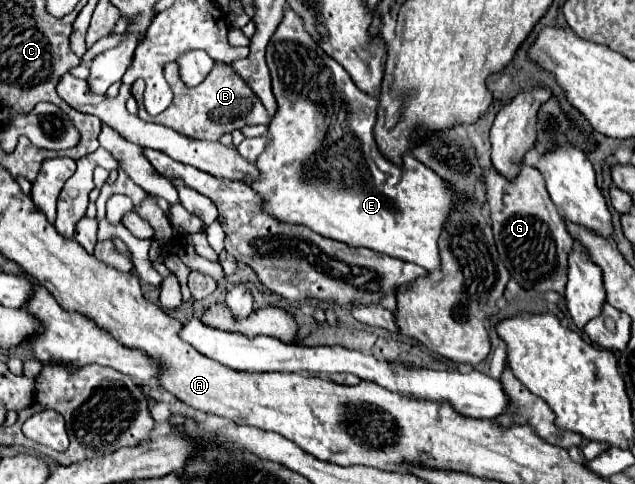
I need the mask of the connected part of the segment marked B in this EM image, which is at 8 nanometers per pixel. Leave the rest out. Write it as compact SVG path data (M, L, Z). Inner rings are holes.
M221 62L215 64L213 70L209 72L209 76L197 88L185 88L185 84L181 84L181 76L177 72L177 66L165 66L165 80L169 82L169 86L173 90L173 102L159 116L147 114L147 110L143 106L145 82L137 80L131 86L131 94L135 96L137 104L141 106L139 118L143 118L147 122L157 122L157 124L169 126L185 136L191 136L191 138L213 140L213 142L219 140L223 134L233 132L237 128L253 126L253 124L269 124L269 120L271 120L269 114L265 112L265 106L261 104L261 100L257 100L253 90L249 90L249 86L231 70L229 64L221 64ZM211 114L213 114L213 120L211 120Z

